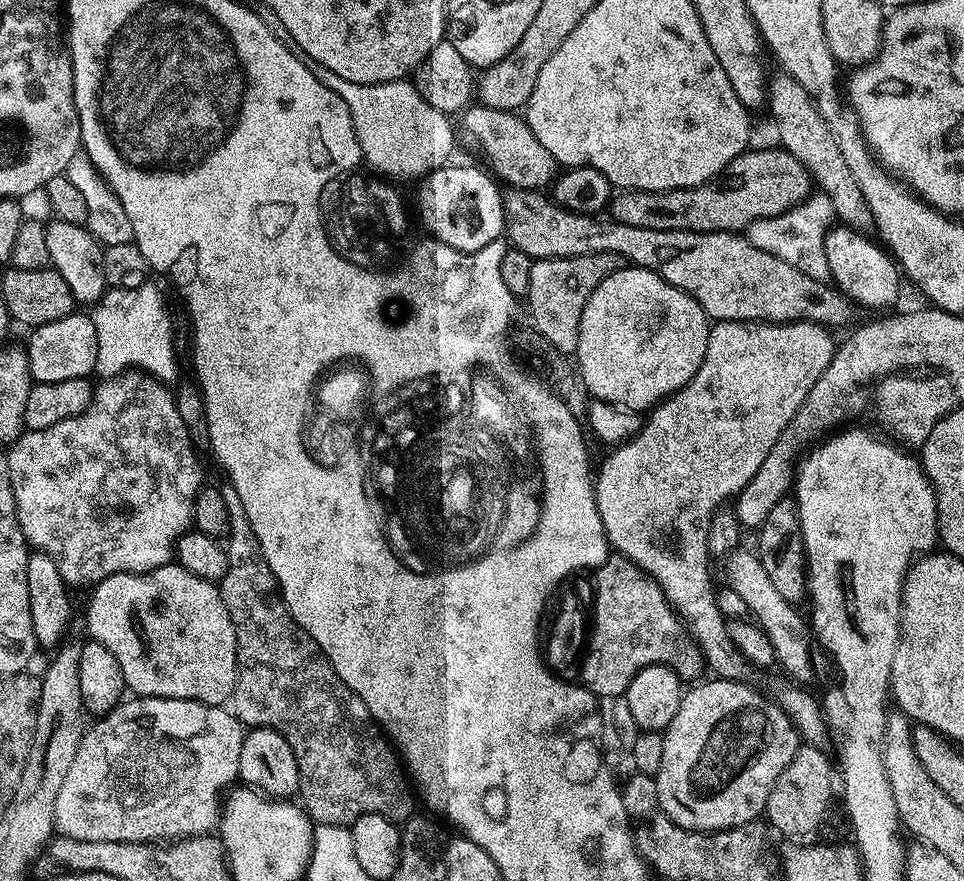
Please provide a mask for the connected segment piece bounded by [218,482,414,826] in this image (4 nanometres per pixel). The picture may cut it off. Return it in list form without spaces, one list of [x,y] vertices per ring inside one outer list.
[[[227,482],[221,483],[219,490],[228,515],[228,565],[218,587],[230,614],[230,622],[234,622],[236,635],[236,681],[230,701],[232,715],[249,729],[273,728],[286,738],[286,742],[290,742],[290,750],[294,750],[294,758],[298,762],[298,800],[316,824],[348,826],[362,814],[382,814],[393,822],[407,820],[414,812],[414,788],[395,747],[370,710],[366,710],[366,702],[362,702],[362,698],[358,698],[358,694],[342,682],[314,638],[310,638],[310,634],[306,634],[306,630],[302,630],[302,626],[298,626],[296,619],[289,614],[280,594],[280,583],[260,553],[260,543],[258,538],[254,538],[254,526],[250,526],[250,518],[246,518],[238,490]]]

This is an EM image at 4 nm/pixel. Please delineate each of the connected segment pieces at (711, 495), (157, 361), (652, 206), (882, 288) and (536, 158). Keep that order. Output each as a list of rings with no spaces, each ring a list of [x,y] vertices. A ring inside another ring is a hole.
[[[722,320],[713,323],[708,329],[706,358],[702,358],[702,366],[698,366],[694,378],[690,378],[690,382],[684,388],[678,389],[668,399],[661,400],[659,404],[655,405],[647,413],[646,419],[641,423],[635,435],[628,437],[627,440],[615,445],[609,451],[612,453],[601,462],[600,468],[598,464],[598,471],[594,476],[596,509],[602,518],[602,526],[605,534],[608,535],[609,545],[619,555],[625,556],[630,563],[636,564],[647,576],[651,576],[655,584],[662,590],[662,594],[668,599],[668,605],[672,607],[681,623],[684,624],[691,640],[699,648],[703,663],[707,667],[709,664],[716,671],[713,673],[722,680],[740,680],[743,677],[745,665],[732,646],[726,619],[719,612],[719,607],[716,604],[717,589],[712,589],[712,576],[708,573],[708,564],[710,565],[708,555],[710,526],[717,512],[721,511],[722,506],[727,505],[724,503],[728,499],[729,503],[733,498],[739,496],[740,491],[746,486],[746,482],[750,482],[750,478],[754,478],[754,474],[758,474],[762,462],[766,462],[766,454],[770,454],[770,450],[774,450],[774,442],[778,442],[778,438],[786,430],[786,426],[790,426],[790,422],[798,414],[802,402],[806,402],[810,390],[814,390],[814,382],[818,382],[818,378],[822,378],[822,372],[826,370],[826,366],[830,366],[838,347],[837,341],[835,339],[832,341],[832,336],[833,333],[824,325],[811,324],[808,320],[794,320],[791,322]]]
[[[147,282],[133,289],[109,288],[95,305],[91,317],[94,330],[98,330],[97,377],[111,378],[123,376],[129,370],[139,370],[165,386],[177,383],[172,324],[163,294],[152,284]]]
[[[760,148],[757,152],[746,150],[726,171],[715,180],[708,180],[693,188],[675,188],[665,192],[633,192],[620,190],[611,197],[610,216],[617,224],[642,226],[642,230],[678,230],[679,232],[734,232],[743,233],[756,219],[770,219],[782,215],[792,207],[808,199],[814,188],[814,181],[798,158],[783,148]]]
[[[832,226],[825,234],[826,260],[831,283],[849,300],[866,308],[888,308],[900,296],[902,273],[895,260],[875,239],[847,226]]]
[[[470,106],[461,113],[462,138],[470,146],[474,145],[476,140],[480,143],[480,148],[488,159],[487,167],[491,175],[505,185],[512,184],[508,186],[516,190],[547,189],[557,175],[558,165],[550,150],[546,150],[546,146],[542,146],[542,142],[534,138],[534,130],[530,130],[527,119],[516,112],[479,107]]]

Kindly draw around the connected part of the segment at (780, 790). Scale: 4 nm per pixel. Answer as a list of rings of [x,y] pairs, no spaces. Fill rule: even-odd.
[[[804,744],[796,751],[794,758],[790,758],[790,766],[778,774],[766,809],[767,823],[773,829],[776,827],[788,836],[808,836],[823,822],[828,803],[832,800],[832,780],[834,784],[834,764],[830,756],[828,761],[826,753],[824,748]]]

